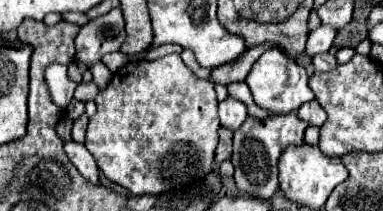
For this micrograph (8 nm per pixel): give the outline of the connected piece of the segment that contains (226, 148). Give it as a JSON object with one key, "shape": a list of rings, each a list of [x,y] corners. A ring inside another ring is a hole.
{"shape":[[[220,127],[220,143],[216,149],[216,163],[230,159],[230,155],[232,155],[232,131]]]}

